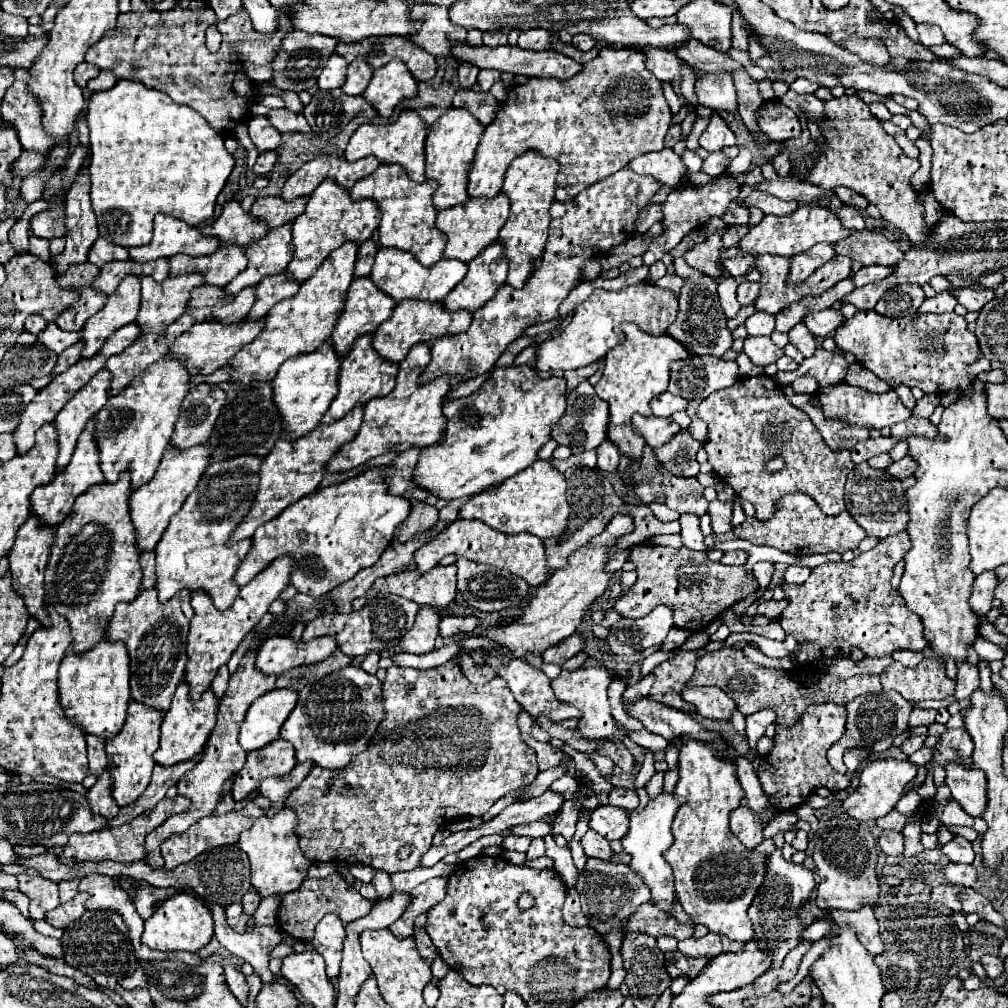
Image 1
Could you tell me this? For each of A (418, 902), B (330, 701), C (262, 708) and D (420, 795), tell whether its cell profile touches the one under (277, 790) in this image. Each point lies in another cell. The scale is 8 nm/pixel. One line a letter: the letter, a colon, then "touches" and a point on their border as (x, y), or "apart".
A: apart
B: touches (306, 761)
C: apart
D: touches (298, 785)

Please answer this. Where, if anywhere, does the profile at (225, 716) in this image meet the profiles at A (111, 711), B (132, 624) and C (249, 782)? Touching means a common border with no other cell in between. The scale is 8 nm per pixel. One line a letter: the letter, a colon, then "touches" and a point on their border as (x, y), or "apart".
A: apart
B: apart
C: touches (243, 765)

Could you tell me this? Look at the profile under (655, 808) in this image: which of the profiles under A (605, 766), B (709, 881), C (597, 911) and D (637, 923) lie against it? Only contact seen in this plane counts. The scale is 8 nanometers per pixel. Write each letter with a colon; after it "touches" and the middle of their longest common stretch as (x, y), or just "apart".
A: apart
B: touches (672, 843)
C: touches (641, 880)
D: touches (658, 907)

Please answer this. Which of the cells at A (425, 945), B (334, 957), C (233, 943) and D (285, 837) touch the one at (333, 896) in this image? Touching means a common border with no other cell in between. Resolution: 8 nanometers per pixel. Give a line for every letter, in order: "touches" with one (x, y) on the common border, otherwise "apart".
A: apart
B: touches (323, 917)
C: touches (281, 931)
D: touches (296, 889)

